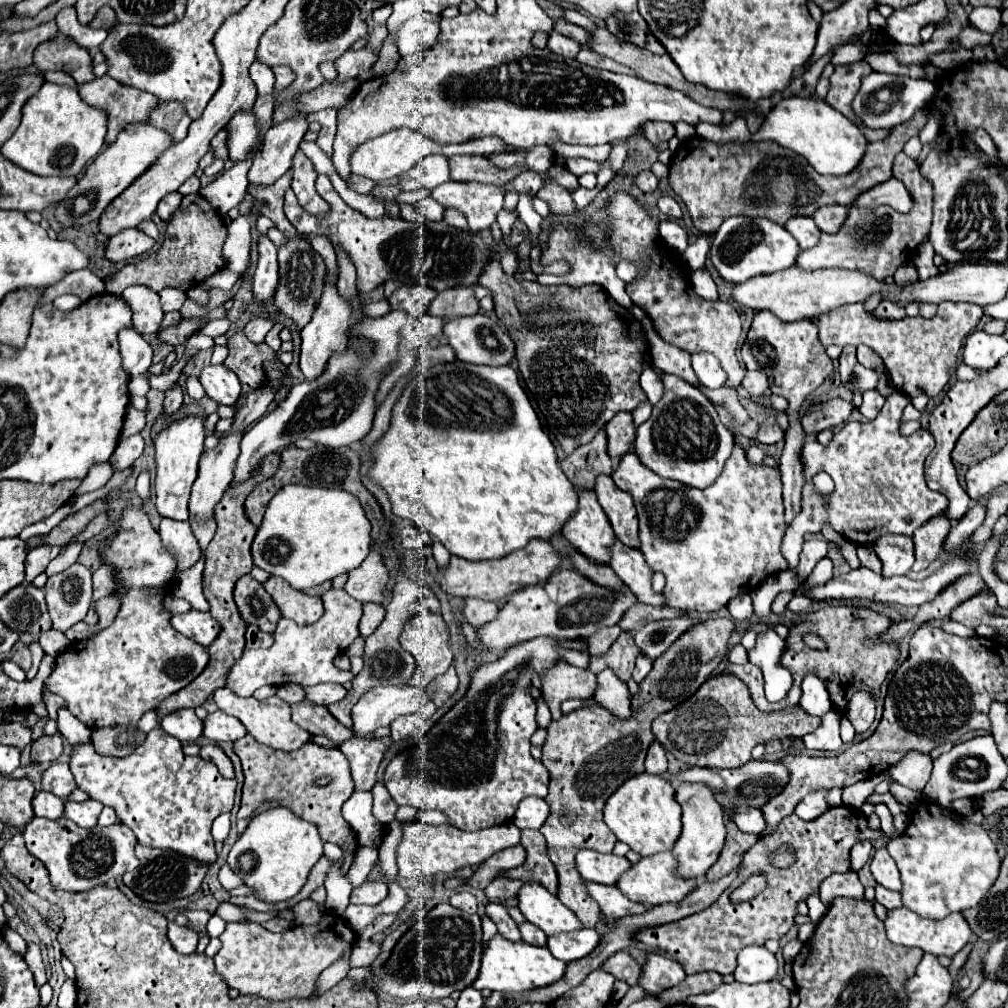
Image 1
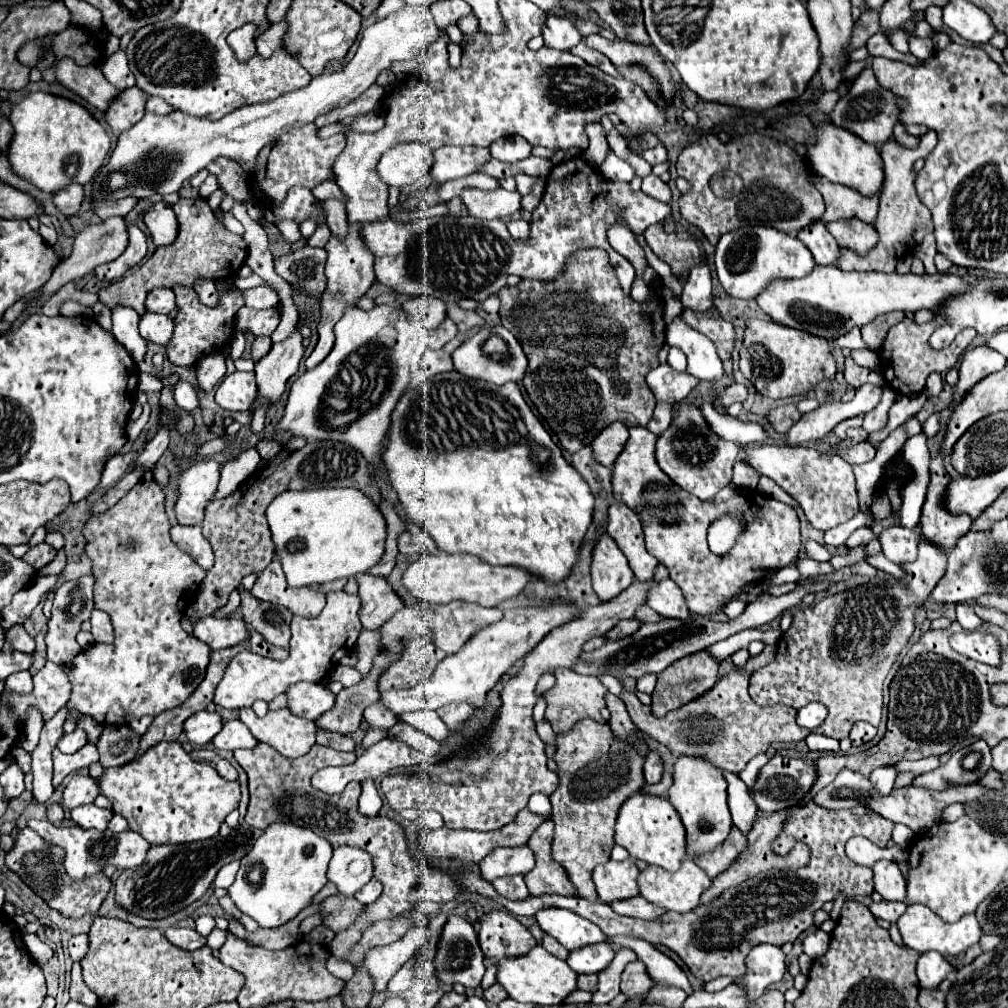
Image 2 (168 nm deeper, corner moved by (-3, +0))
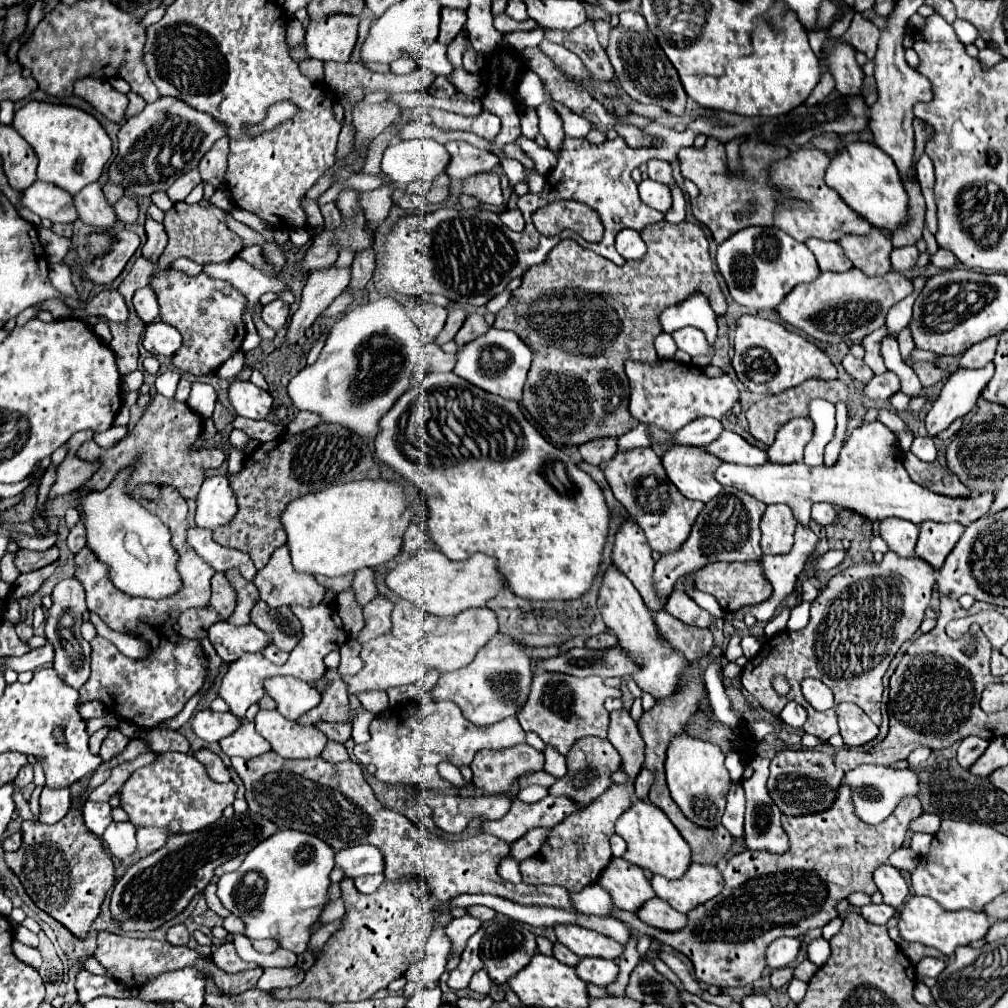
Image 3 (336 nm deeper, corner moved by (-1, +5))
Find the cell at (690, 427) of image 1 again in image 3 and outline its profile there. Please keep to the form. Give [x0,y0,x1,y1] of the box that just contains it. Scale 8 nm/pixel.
[663,446,723,502]

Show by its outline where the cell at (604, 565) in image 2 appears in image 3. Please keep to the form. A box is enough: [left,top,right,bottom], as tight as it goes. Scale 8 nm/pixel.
[597,564,687,700]

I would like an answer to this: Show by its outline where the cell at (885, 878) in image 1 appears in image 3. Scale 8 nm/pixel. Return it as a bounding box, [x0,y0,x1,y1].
[873,864,909,908]

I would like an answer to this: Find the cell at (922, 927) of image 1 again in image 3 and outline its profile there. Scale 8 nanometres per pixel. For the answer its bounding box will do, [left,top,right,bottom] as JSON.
[899,896,991,956]

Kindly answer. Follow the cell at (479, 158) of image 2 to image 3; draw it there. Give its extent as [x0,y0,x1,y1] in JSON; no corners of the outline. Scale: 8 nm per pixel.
[445,142,499,180]

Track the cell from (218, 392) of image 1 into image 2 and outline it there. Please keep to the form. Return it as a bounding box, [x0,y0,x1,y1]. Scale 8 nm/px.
[215,371,257,411]

